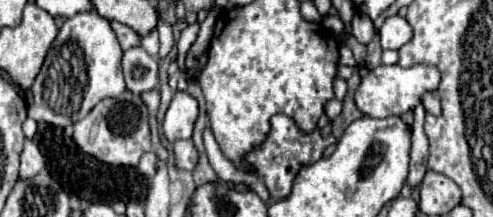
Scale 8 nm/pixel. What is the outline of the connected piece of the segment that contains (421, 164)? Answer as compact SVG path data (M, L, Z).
M418 103L414 107L414 123L412 123L412 149L410 149L410 175L406 183L410 187L418 187L426 173L428 159L428 137L424 133L424 105Z

